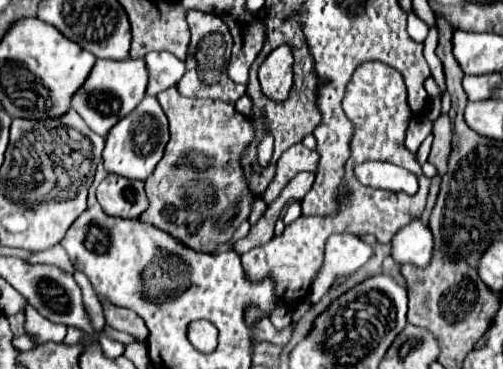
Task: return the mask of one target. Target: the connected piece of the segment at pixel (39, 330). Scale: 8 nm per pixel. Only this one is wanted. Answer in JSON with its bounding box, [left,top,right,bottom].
[26,306,66,342]

